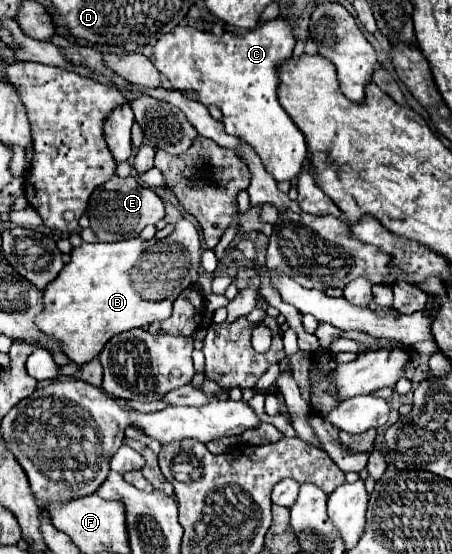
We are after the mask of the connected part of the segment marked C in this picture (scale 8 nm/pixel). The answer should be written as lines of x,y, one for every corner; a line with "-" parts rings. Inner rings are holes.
281,20
265,22
245,34
231,34
225,32
223,36
215,36
211,32
201,32
191,26
177,26
171,32
163,34
157,44
153,46
151,62
155,68
169,78
173,88
177,90
195,90
199,94
199,102
205,106
217,106
223,112
223,124
227,134
235,134
247,144
253,146
253,150
259,154
261,162
265,164
265,170
273,174
277,182
291,180
301,172
301,166
307,158
307,142
303,132
295,126
291,116
283,110
279,104
277,88
279,88
279,66
287,60
291,60
295,46
295,38
291,34
291,28

